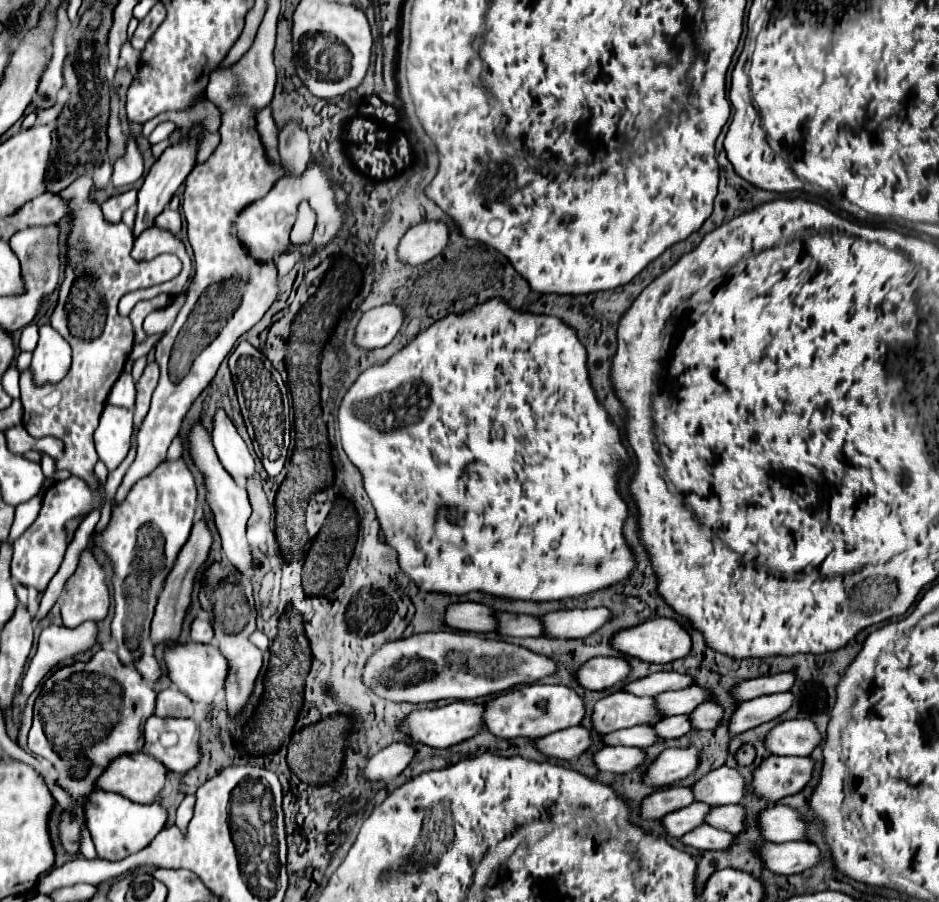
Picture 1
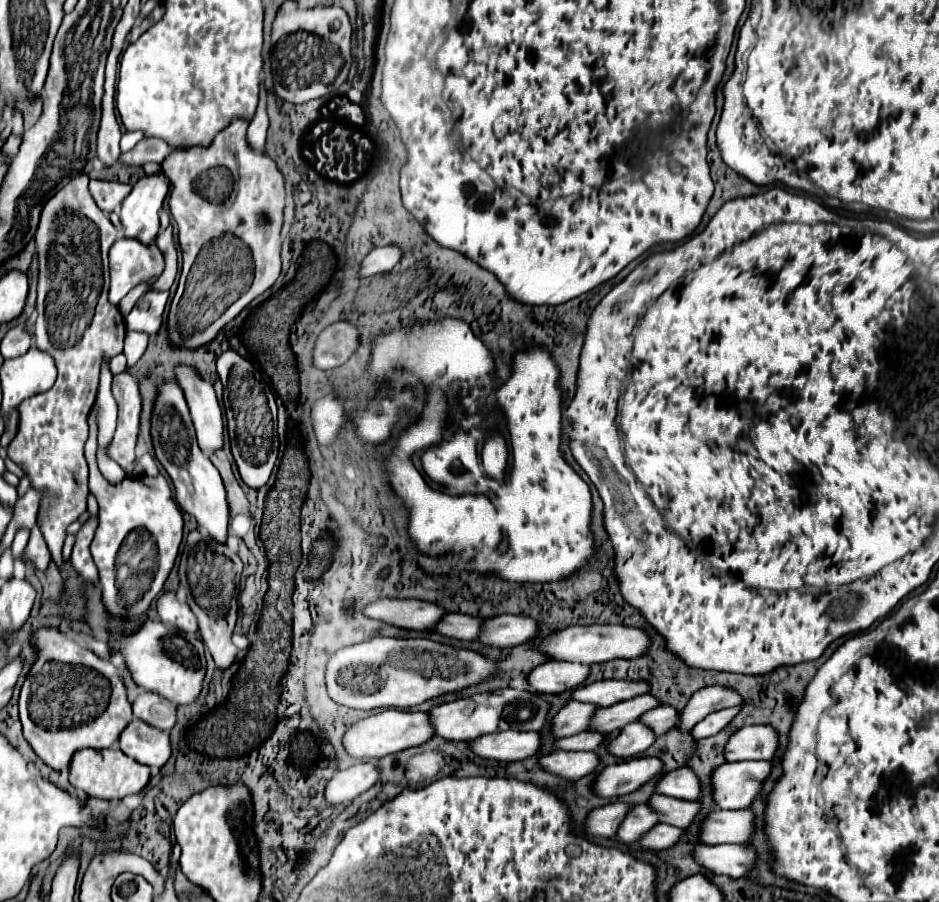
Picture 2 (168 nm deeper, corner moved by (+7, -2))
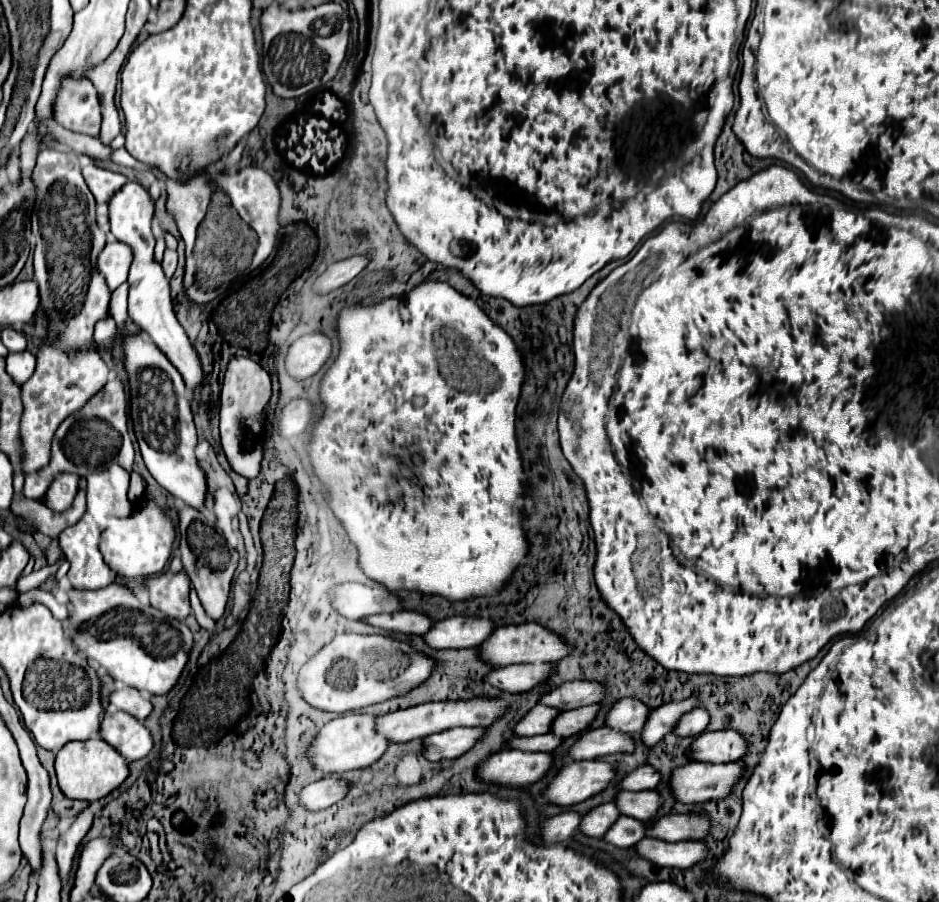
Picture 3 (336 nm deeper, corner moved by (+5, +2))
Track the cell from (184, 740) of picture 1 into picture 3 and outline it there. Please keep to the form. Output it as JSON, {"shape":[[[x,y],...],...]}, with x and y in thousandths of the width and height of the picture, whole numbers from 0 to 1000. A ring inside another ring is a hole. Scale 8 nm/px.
{"shape":[[[112,787],[105,812],[108,818],[118,825],[135,845],[157,838],[163,829],[159,809],[146,796],[129,787]]]}

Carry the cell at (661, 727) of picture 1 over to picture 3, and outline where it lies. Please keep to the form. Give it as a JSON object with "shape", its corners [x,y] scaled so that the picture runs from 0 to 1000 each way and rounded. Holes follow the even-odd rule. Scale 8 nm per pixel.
{"shape":[[[642,805],[642,807],[632,807],[621,812],[614,818],[614,823],[606,829],[604,838],[608,843],[632,843],[655,834],[674,834],[674,829],[676,825],[668,814]]]}

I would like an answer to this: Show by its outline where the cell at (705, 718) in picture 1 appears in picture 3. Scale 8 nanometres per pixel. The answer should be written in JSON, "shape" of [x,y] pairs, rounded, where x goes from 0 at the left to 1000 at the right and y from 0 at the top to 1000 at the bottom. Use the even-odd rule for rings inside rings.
{"shape":[[[661,774],[646,787],[644,805],[666,814],[674,814],[683,809],[689,792],[691,785],[685,778],[678,778],[676,774]]]}

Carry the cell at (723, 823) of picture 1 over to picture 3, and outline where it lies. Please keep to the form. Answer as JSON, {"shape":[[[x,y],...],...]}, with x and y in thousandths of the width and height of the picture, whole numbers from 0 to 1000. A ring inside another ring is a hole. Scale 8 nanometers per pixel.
{"shape":[[[685,876],[685,878],[659,878],[655,882],[655,894],[659,896],[661,902],[687,909],[691,911],[700,896],[704,894],[704,885],[695,876]]]}

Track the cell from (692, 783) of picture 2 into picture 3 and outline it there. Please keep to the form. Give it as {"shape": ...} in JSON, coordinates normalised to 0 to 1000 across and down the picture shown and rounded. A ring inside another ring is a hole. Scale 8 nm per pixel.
{"shape":[[[685,847],[685,849],[676,851],[674,856],[670,856],[659,867],[659,876],[695,876],[702,869],[702,865],[704,865],[702,856],[698,856],[695,849]]]}

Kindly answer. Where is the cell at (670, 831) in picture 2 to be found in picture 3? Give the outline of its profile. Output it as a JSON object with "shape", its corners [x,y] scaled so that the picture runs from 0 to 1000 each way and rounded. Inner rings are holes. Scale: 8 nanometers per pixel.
{"shape":[[[659,905],[642,927],[644,933],[649,933],[657,940],[672,940],[683,929],[687,929],[685,914],[676,907],[670,907],[670,905]]]}

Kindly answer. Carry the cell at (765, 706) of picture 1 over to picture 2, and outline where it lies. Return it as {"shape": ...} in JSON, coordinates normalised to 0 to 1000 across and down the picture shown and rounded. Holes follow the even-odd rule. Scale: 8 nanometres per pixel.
{"shape":[[[781,783],[781,785],[772,785],[772,787],[766,787],[766,789],[759,789],[759,792],[755,792],[753,796],[749,796],[749,798],[736,809],[736,814],[740,814],[742,820],[761,816],[761,814],[766,814],[770,807],[774,807],[787,789],[789,789],[789,783]]]}

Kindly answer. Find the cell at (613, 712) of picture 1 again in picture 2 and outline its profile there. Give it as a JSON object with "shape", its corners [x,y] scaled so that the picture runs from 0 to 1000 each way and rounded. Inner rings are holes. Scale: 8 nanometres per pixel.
{"shape":[[[608,776],[591,796],[589,796],[589,814],[593,818],[612,816],[619,812],[625,812],[629,807],[629,798],[634,789],[638,787],[636,780]]]}

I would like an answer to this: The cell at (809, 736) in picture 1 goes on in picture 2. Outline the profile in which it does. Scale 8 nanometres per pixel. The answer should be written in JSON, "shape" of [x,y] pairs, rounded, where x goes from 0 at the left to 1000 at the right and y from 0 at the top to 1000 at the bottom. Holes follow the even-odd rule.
{"shape":[[[793,805],[774,823],[774,843],[823,843],[830,829],[830,814],[823,805]]]}

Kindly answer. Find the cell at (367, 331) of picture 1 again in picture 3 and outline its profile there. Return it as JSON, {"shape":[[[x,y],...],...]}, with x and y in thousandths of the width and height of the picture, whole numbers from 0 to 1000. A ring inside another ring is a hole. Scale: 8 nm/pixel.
{"shape":[[[327,370],[314,377],[306,390],[304,408],[312,421],[325,421],[350,399],[353,381],[346,370]]]}

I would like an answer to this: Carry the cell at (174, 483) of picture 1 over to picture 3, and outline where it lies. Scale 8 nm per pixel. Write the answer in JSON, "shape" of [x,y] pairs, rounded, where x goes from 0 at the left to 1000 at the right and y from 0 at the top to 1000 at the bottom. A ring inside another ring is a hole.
{"shape":[[[152,552],[148,563],[144,563],[137,574],[112,588],[105,608],[108,608],[112,623],[127,639],[152,643],[157,639],[171,636],[171,632],[178,630],[178,623],[182,619],[184,599],[186,599],[186,590],[184,590],[182,576],[171,568],[171,563],[161,552]]]}

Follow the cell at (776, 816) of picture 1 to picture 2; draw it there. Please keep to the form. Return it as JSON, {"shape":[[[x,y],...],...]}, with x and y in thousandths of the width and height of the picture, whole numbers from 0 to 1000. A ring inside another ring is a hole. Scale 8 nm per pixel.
{"shape":[[[764,898],[749,911],[747,933],[751,936],[783,936],[798,933],[804,922],[802,898]]]}

